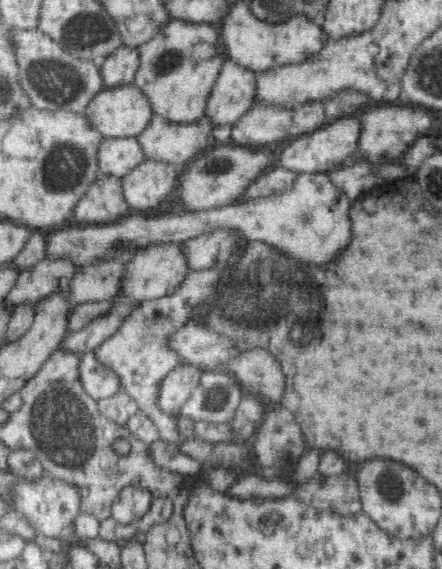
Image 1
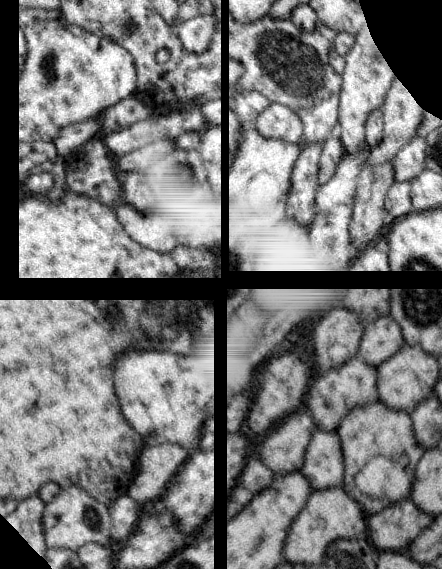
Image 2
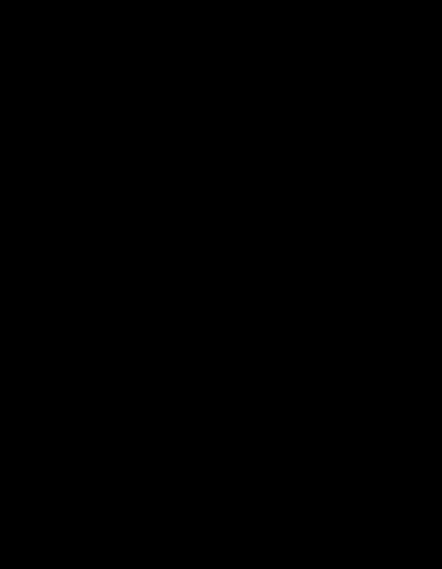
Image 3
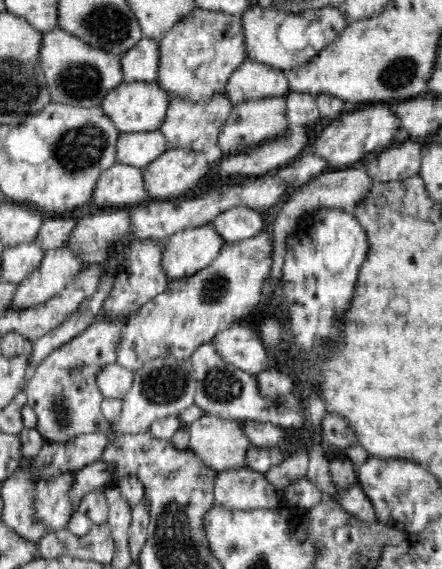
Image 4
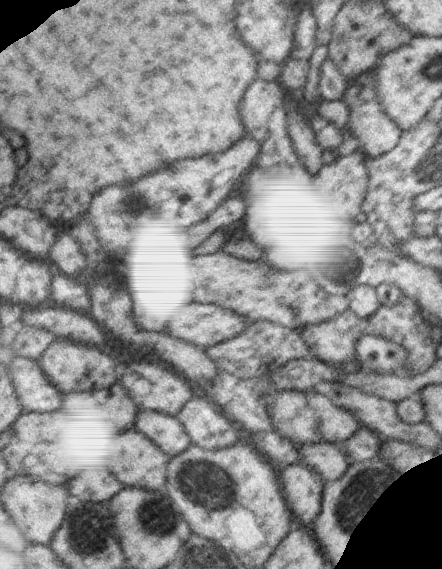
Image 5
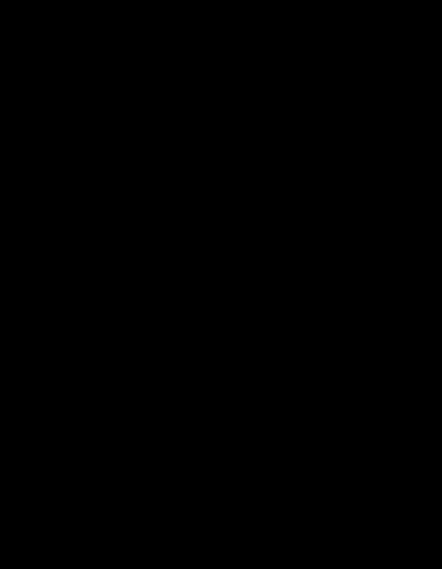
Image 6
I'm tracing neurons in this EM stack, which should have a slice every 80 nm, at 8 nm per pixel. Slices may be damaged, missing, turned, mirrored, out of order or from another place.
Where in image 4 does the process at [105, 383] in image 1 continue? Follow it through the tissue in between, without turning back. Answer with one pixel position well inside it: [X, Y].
[115, 381]

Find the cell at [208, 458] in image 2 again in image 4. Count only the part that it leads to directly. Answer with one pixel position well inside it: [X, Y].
[351, 136]

